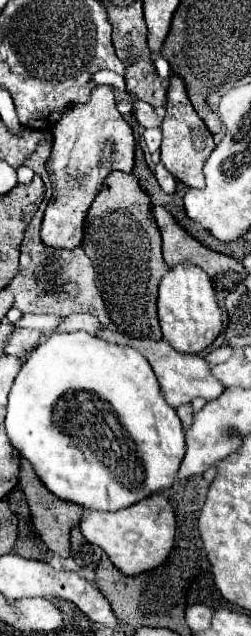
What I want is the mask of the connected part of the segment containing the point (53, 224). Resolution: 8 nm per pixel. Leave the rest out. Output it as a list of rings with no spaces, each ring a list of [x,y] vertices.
[[[97,86],[87,104],[67,110],[53,128],[53,146],[47,160],[53,196],[47,204],[41,240],[55,248],[75,248],[83,238],[85,214],[111,170],[131,172],[135,164],[135,138],[131,126],[115,106],[113,86]]]

